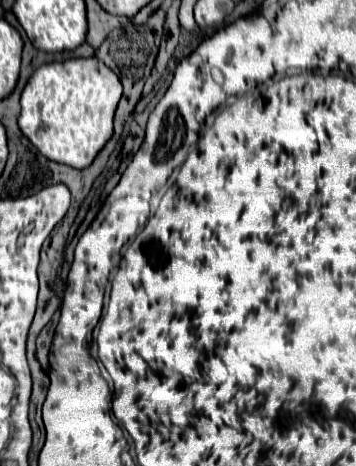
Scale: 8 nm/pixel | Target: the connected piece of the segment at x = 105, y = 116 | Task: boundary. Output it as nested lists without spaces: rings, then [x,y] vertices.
[[[98,57],[48,63],[34,71],[22,91],[18,125],[44,157],[74,169],[84,169],[112,137],[112,119],[120,97],[122,83],[118,75]]]

